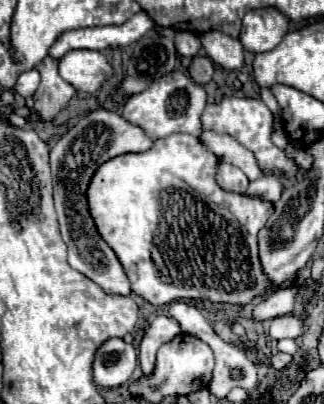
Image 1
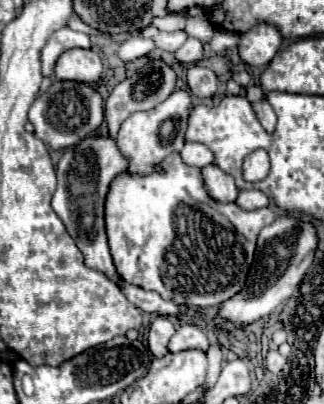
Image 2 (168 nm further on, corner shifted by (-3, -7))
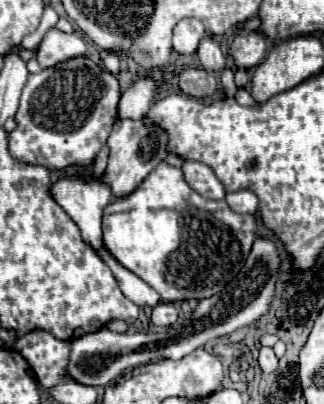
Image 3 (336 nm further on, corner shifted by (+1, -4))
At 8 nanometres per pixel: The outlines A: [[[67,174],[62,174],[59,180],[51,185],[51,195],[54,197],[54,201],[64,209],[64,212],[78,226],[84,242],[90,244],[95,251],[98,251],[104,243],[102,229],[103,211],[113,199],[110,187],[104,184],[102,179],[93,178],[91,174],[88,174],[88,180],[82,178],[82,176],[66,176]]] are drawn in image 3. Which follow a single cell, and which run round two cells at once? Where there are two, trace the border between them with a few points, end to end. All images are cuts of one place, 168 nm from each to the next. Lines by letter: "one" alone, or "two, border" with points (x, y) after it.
A: one

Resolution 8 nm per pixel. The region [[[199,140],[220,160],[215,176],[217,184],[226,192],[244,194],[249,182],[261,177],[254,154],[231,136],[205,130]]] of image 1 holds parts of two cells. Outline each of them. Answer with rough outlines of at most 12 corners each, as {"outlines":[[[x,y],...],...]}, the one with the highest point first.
{"outlines":[[[205,130],[199,140],[218,160],[261,177],[254,154],[231,136]],[[219,161],[215,176],[226,192],[244,194],[250,182],[240,168]]]}

